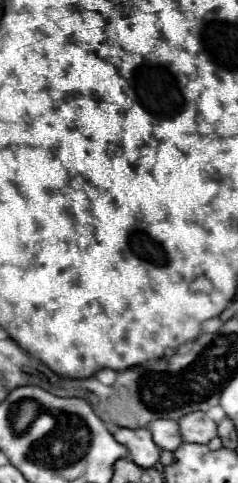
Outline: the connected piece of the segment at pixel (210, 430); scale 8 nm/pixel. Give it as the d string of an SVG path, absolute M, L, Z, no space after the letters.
M194 411L184 415L180 421L182 439L186 443L208 443L216 437L216 423L202 411Z

